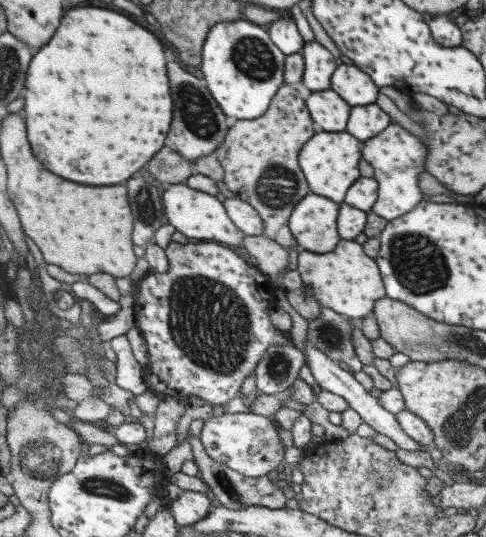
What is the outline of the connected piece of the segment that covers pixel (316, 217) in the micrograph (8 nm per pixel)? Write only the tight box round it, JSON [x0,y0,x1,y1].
[288,193,340,253]

